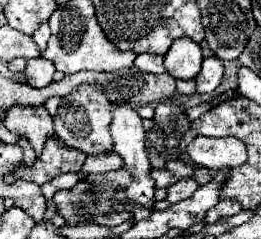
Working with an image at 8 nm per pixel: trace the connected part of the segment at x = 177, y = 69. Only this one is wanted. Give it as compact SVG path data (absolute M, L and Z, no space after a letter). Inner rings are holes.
M180 38L176 40L168 54L164 56L164 66L172 78L182 78L182 80L192 80L200 72L202 66L202 48L200 44Z

